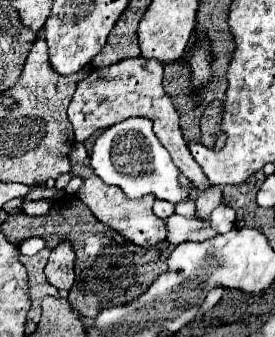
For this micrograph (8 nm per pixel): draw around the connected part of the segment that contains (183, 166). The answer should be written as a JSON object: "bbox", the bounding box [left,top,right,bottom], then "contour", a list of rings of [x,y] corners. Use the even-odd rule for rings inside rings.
{"bbox":[67,59,209,189],"contour":[[[123,59],[121,65],[113,63],[109,67],[93,69],[79,85],[71,99],[71,105],[67,109],[69,121],[75,131],[77,141],[85,141],[99,129],[107,129],[119,121],[125,121],[129,117],[147,117],[153,121],[153,129],[157,139],[165,145],[169,151],[173,163],[177,169],[193,183],[197,189],[209,189],[209,181],[205,179],[205,173],[197,165],[197,161],[189,155],[187,143],[183,139],[181,127],[179,127],[179,115],[169,99],[169,95],[163,91],[163,65],[155,59]]]}

